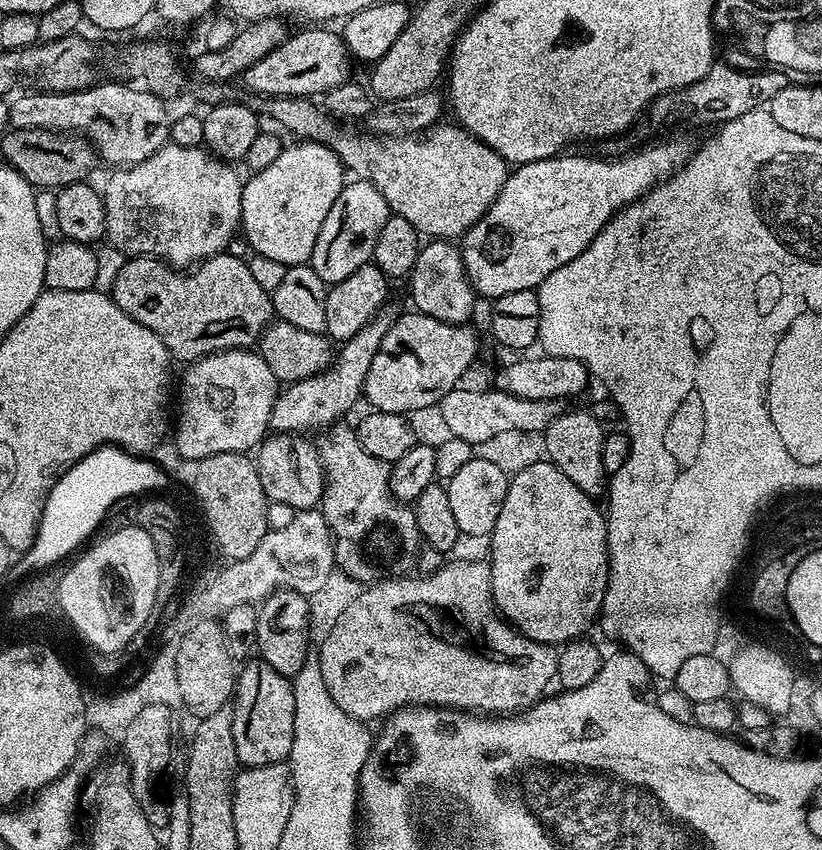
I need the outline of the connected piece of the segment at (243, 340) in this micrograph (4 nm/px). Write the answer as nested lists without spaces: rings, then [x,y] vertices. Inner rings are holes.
[[[229,254],[212,256],[195,265],[190,274],[184,270],[177,270],[171,264],[156,259],[155,256],[133,256],[128,258],[119,270],[111,290],[113,302],[134,322],[146,326],[146,330],[154,330],[164,339],[164,345],[169,353],[183,362],[201,360],[211,352],[225,352],[231,348],[251,349],[259,341],[260,333],[271,324],[274,319],[272,297],[258,281],[250,275],[247,259]]]

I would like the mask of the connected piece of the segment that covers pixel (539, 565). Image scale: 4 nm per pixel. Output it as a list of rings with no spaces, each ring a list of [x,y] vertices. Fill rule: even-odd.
[[[541,459],[528,466],[520,473],[514,473],[510,476],[506,498],[502,502],[502,510],[498,510],[498,522],[494,522],[494,530],[490,537],[492,543],[492,560],[487,561],[492,579],[492,603],[502,613],[503,619],[507,620],[517,632],[520,632],[526,638],[530,638],[539,644],[551,644],[553,646],[563,646],[569,640],[579,640],[585,635],[588,627],[597,623],[602,598],[606,590],[608,581],[608,522],[605,513],[596,505],[597,501],[588,496],[558,466],[554,466],[547,459]]]

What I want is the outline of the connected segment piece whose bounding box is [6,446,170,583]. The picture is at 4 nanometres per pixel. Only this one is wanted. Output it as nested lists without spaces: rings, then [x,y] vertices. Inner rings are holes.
[[[118,446],[97,448],[89,455],[84,456],[52,487],[47,496],[46,506],[43,508],[43,518],[40,520],[35,541],[27,551],[21,553],[17,560],[9,565],[7,581],[17,583],[26,575],[49,569],[52,567],[50,565],[66,557],[74,548],[79,549],[86,542],[84,540],[96,528],[99,529],[105,515],[115,503],[124,498],[139,496],[138,494],[142,492],[162,488],[167,482],[170,482],[169,473],[157,466],[151,459],[130,453]]]

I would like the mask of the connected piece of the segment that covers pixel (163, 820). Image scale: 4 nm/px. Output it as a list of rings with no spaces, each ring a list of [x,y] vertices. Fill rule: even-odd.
[[[167,703],[152,704],[140,710],[134,722],[122,733],[124,739],[124,756],[128,766],[128,778],[132,785],[132,793],[146,814],[146,822],[157,830],[168,827],[169,801],[164,801],[164,788],[160,783],[164,780],[164,771],[168,768],[168,759],[172,756],[172,712]]]

